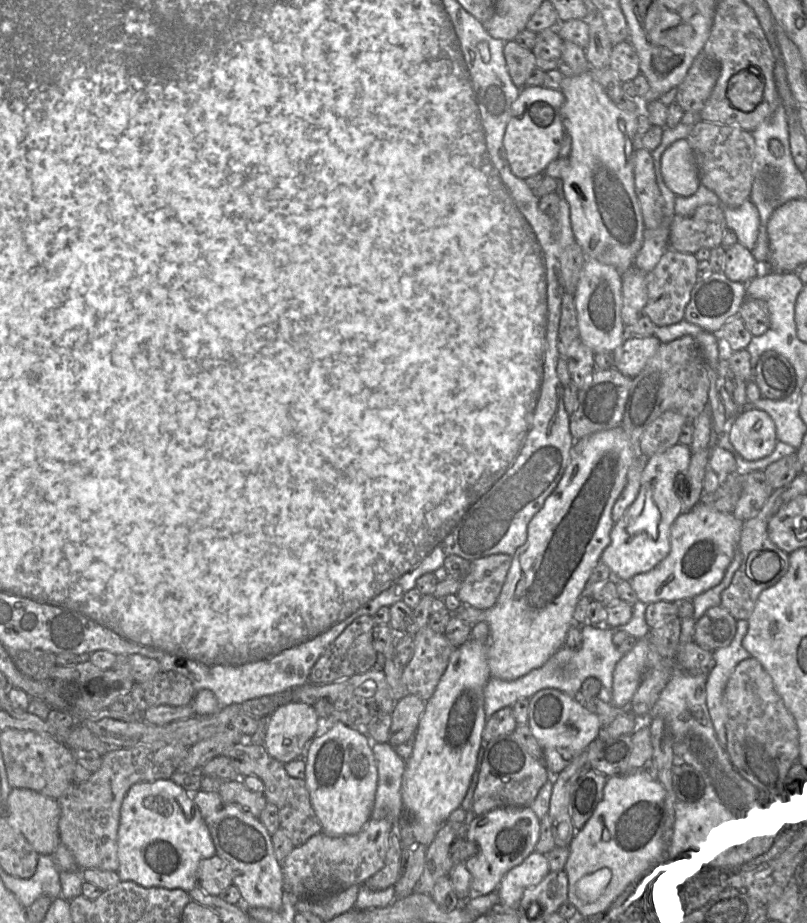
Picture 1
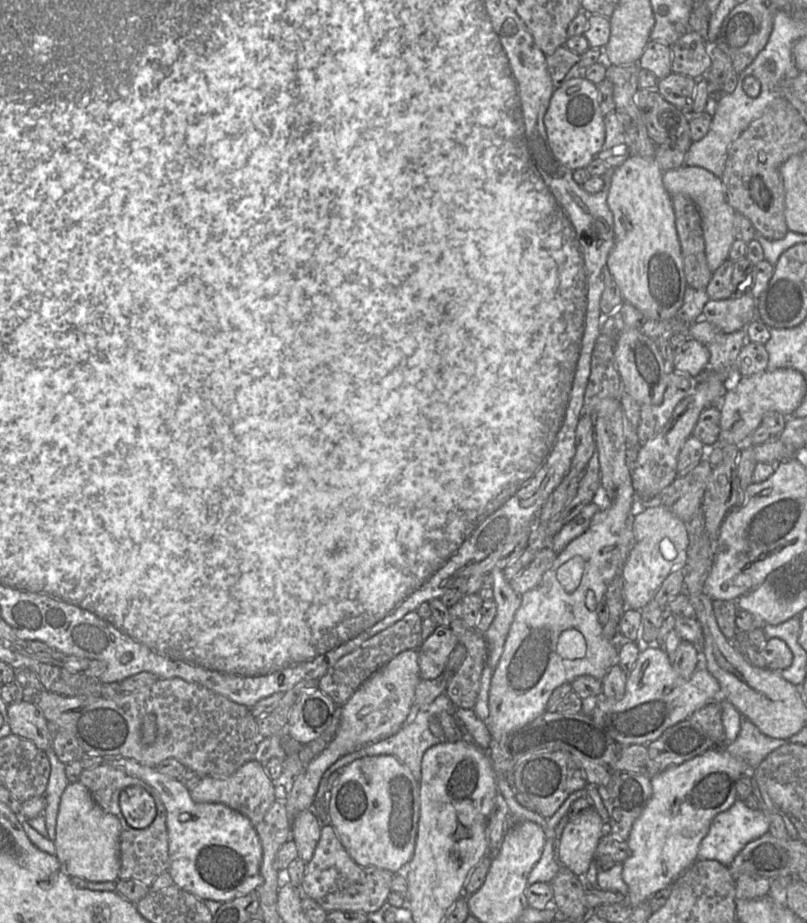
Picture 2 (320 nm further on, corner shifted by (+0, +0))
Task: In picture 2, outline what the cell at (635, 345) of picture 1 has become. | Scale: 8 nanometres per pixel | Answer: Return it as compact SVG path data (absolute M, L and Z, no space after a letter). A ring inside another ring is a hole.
M688 338L681 347L674 349L673 370L696 377L708 368L709 356L706 345Z

